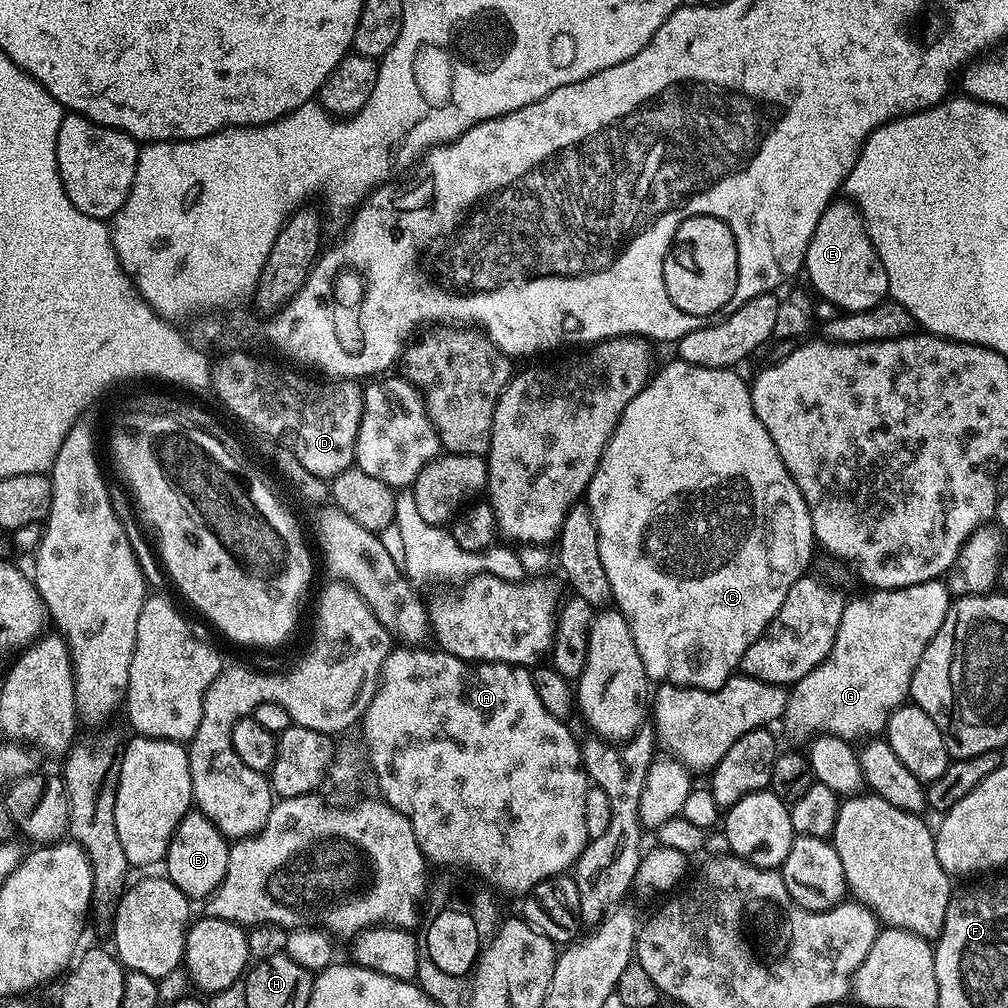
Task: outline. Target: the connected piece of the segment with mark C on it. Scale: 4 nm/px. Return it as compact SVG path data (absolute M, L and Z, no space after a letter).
M672 358L659 372L660 369L633 398L630 406L622 410L622 418L598 462L598 470L594 470L594 478L586 493L586 507L597 528L598 554L610 582L612 599L630 626L634 646L638 646L638 658L642 658L642 666L649 681L677 684L679 688L704 688L713 692L722 687L729 676L739 669L742 654L750 650L753 642L776 617L778 610L782 610L782 602L786 602L790 586L794 586L796 579L805 575L803 556L811 554L812 548L808 543L813 543L814 540L810 510L806 506L802 490L798 490L794 478L790 478L770 434L766 434L766 426L758 422L758 414L754 414L752 405L749 381L744 381L739 376L739 371L730 368L703 368Z

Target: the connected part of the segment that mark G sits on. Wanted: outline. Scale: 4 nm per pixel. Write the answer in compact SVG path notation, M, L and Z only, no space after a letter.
M939 579L905 588L881 588L867 594L869 596L849 599L845 603L842 622L838 622L838 634L830 654L821 664L814 666L810 674L791 685L782 725L796 740L807 741L817 734L840 736L849 742L856 742L859 736L879 737L887 729L892 711L909 699L914 670L948 613L948 585Z

